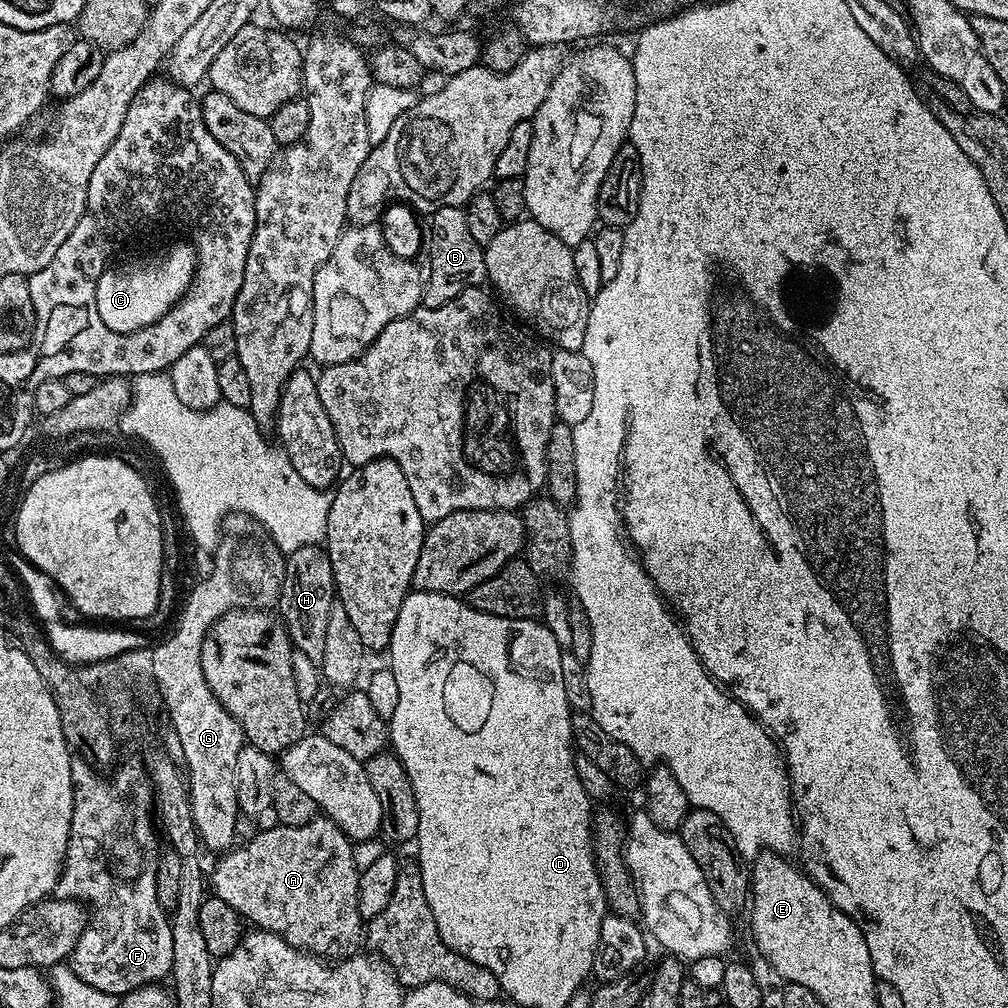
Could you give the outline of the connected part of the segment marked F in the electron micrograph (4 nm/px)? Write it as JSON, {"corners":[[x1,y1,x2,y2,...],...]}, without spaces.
{"corners":[[83,758,73,759,70,774,74,810,64,864,60,867,54,896,58,900,74,900,92,907,92,913,87,913,84,929,70,957,70,965,76,971,75,977,95,990,121,997,144,984,163,981,163,976,165,979,171,973,174,958,172,928,159,902,148,900,152,891,157,890,158,880,144,880,144,884,140,884,140,852,136,852,136,844,132,844,132,836,128,836,128,828,124,828,124,812,120,812,120,804,116,804,116,800,108,796,108,788,100,784,104,776]]}

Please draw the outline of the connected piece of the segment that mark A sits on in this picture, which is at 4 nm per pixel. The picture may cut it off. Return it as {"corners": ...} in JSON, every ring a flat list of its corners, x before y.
{"corners":[[320,814,316,819,306,822,302,826,275,826,276,828,268,828,265,832,260,832,245,848,239,846,233,847,231,850,225,851,219,857,220,860,216,864,216,869,210,872,210,888,218,899,226,902,236,911,237,915,245,921,253,920,257,929,265,932,273,932,275,936,281,936,283,940,290,946,300,949,302,952,310,952,313,956,327,958,329,961,335,962,341,958,347,958,357,951,356,948,362,944,362,933,365,931,366,924,362,919,358,910,358,878,360,877,360,869,356,866,356,859,352,853,354,847,353,841,348,839,348,835,340,829,339,826,329,820,327,816]]}

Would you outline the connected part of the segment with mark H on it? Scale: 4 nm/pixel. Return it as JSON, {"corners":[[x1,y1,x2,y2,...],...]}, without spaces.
{"corners":[[311,544,290,552,285,562,284,579,280,582,278,612,289,638,292,639,293,649,306,654,306,657,315,662,320,662,323,658,326,622,329,621,331,606,335,600,336,583,327,547]]}

